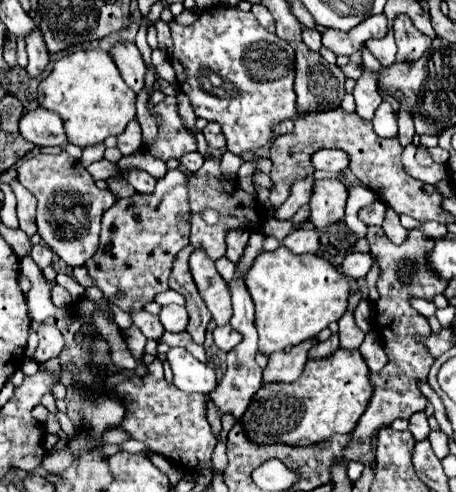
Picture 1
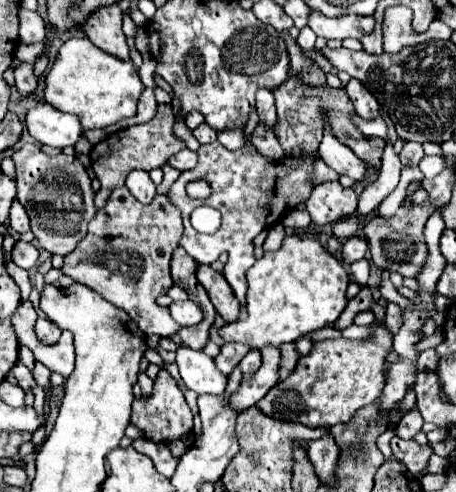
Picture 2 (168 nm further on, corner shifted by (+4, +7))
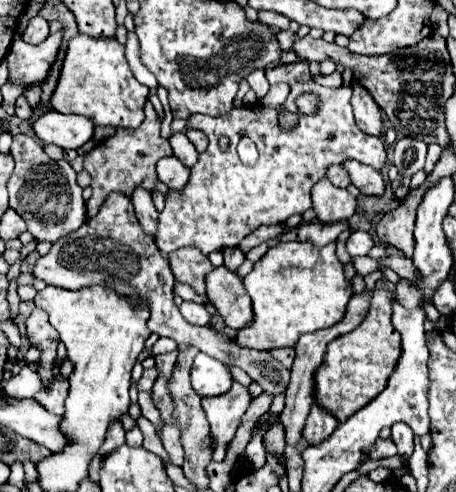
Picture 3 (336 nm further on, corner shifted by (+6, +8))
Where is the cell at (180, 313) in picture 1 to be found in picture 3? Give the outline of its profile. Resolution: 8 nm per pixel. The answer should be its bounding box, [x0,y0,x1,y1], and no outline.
[179,302,211,326]

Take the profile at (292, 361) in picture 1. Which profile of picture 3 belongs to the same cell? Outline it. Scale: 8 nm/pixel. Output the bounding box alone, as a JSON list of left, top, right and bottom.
[201,382,251,462]

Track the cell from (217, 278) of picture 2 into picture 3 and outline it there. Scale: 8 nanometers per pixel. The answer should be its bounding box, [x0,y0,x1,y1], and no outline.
[207,266,253,330]

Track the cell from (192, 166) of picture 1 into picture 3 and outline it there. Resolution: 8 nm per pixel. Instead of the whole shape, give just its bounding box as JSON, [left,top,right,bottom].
[157,156,189,190]

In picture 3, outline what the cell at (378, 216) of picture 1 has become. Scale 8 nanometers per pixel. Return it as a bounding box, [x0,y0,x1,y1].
[313,178,357,222]

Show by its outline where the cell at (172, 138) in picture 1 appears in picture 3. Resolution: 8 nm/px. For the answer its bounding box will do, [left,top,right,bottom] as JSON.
[83,102,173,218]

